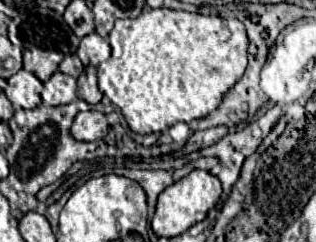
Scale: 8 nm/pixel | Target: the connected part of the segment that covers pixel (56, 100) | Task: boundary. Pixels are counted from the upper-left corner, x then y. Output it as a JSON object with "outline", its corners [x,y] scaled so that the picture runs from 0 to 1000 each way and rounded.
{"outline":[[[174,298],[136,355],[130,405],[155,438],[193,438],[193,430],[218,430],[218,421],[244,413],[237,322],[212,314],[199,298]]]}

